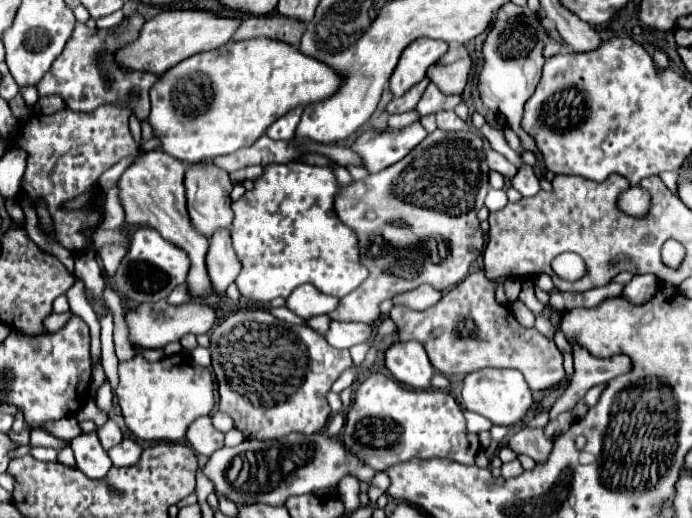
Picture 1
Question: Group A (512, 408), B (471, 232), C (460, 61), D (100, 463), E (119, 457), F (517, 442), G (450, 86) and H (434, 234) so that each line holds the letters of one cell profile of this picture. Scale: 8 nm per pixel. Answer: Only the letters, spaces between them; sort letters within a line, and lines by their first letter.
A
B H
C G
D
E
F

